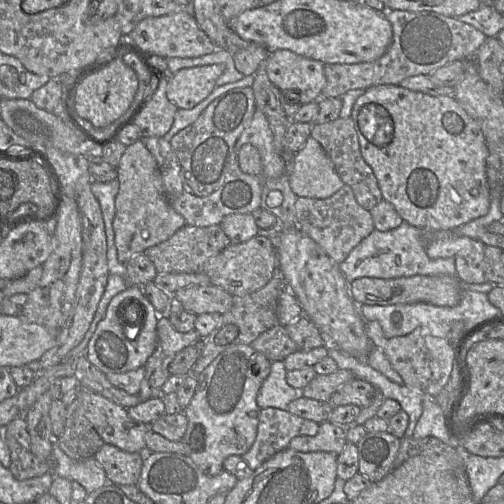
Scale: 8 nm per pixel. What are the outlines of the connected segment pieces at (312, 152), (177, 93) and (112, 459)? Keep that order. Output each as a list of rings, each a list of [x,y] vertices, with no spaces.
[[[312,136],[302,149],[287,155],[286,173],[289,185],[298,197],[325,199],[345,184],[330,157]]]
[[[223,64],[195,66],[180,69],[173,75],[168,76],[167,98],[178,109],[192,109],[204,100],[216,87],[216,80],[223,74]]]
[[[105,443],[94,455],[94,459],[106,473],[108,483],[118,486],[137,485],[144,458],[144,452],[130,453]]]

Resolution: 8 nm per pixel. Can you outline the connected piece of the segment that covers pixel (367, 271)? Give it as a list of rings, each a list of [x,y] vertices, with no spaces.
[[[405,221],[397,228],[382,232],[376,228],[364,238],[348,257],[339,264],[347,282],[362,277],[392,279],[414,275],[448,275],[456,276],[455,261],[452,258],[430,258],[426,253],[426,236],[423,230]]]

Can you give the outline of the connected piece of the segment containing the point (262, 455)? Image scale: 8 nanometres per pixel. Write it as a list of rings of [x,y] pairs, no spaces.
[[[263,408],[258,418],[257,436],[252,447],[243,454],[243,459],[254,471],[276,453],[289,447],[290,441],[297,436],[315,436],[319,430],[319,423],[304,419],[278,408]]]

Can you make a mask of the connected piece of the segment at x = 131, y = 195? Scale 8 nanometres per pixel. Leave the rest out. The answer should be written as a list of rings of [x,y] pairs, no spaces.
[[[140,139],[126,147],[116,170],[119,191],[115,198],[114,242],[118,260],[126,264],[133,256],[168,240],[186,223],[167,200],[156,160]]]

